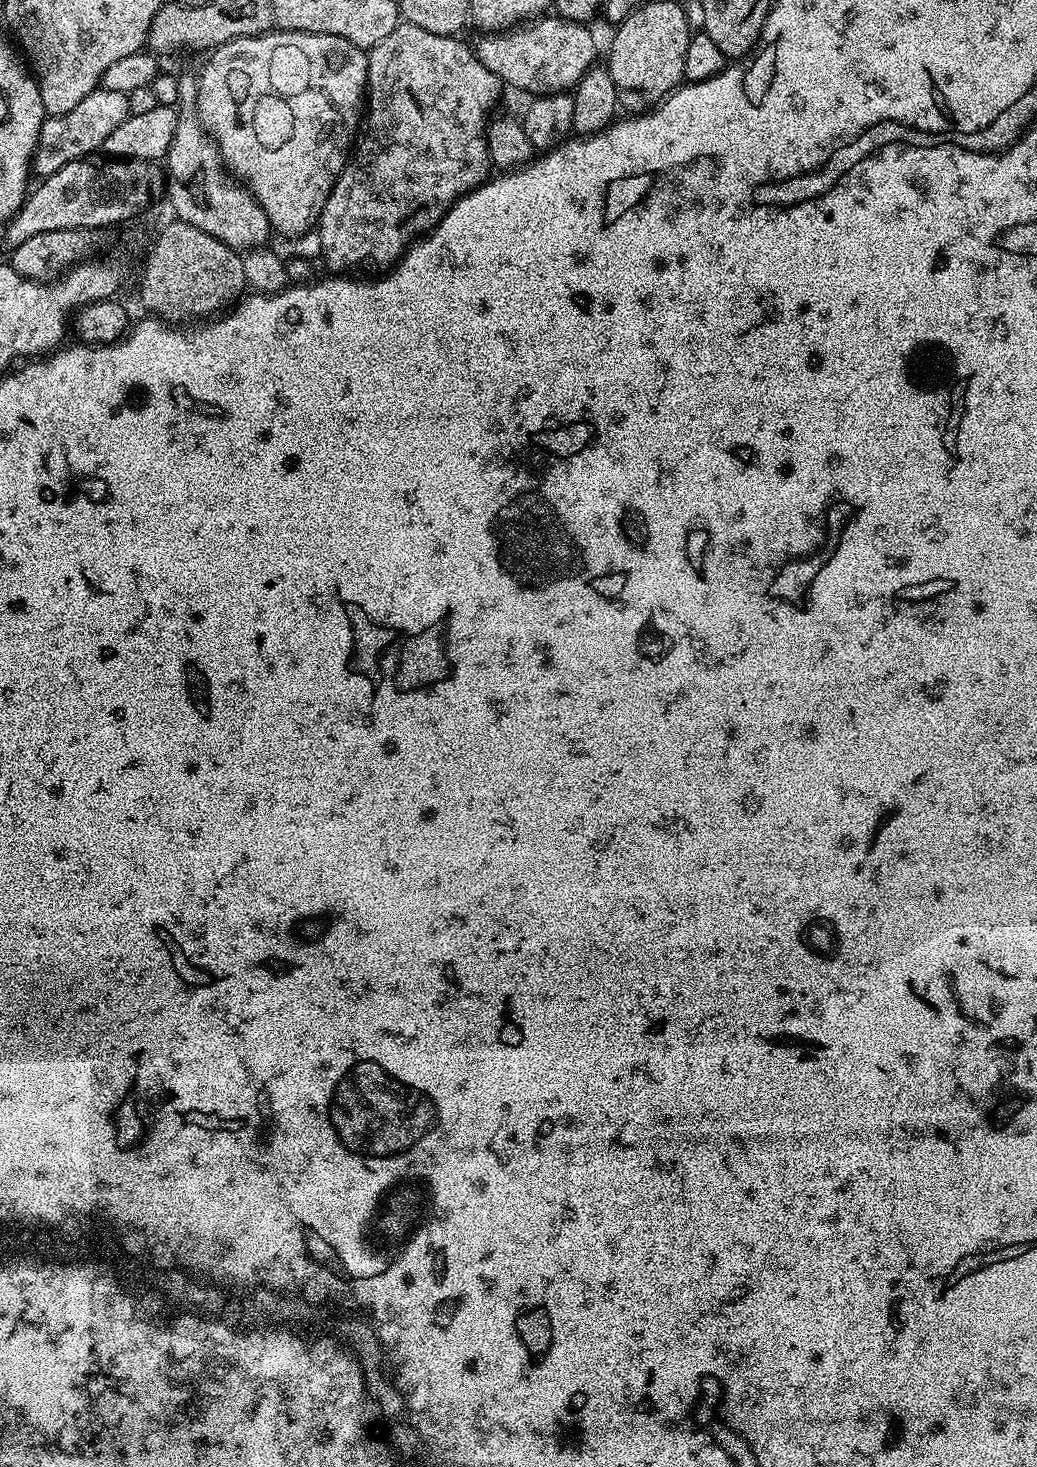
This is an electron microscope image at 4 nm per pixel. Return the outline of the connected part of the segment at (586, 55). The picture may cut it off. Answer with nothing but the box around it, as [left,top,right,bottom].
[474,14,597,94]

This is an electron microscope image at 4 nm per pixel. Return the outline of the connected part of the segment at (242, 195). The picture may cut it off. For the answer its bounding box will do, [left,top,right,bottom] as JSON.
[166,114,273,253]

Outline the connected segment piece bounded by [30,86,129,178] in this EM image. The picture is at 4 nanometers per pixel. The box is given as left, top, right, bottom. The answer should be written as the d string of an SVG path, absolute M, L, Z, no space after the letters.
M103 86L95 88L90 94L86 94L86 98L82 98L82 102L78 102L78 106L74 106L74 110L70 110L70 114L48 116L45 119L32 155L31 171L35 175L37 172L37 177L43 178L54 174L54 170L62 170L66 162L82 160L99 153L103 149L106 137L117 126L122 126L127 116L128 97L125 93L106 90Z

